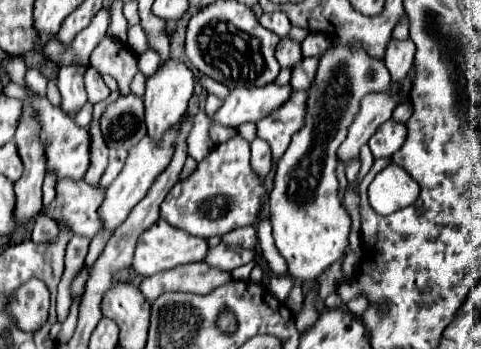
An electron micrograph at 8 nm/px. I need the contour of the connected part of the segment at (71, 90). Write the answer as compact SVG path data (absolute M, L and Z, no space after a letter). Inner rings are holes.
M71 63L71 65L63 65L59 69L57 75L57 85L61 91L61 109L71 115L77 109L81 109L81 105L87 103L87 95L83 93L83 69L87 69L87 65L79 65L79 63Z

